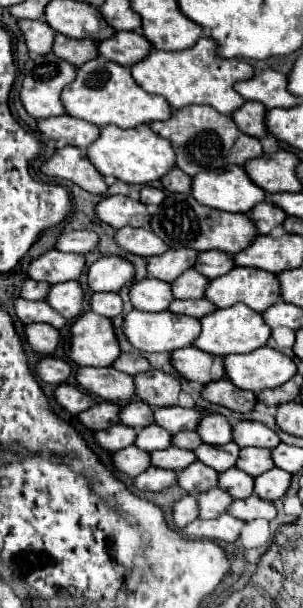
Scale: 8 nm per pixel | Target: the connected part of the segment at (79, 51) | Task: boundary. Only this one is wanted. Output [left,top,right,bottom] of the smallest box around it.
[52,34,98,66]

